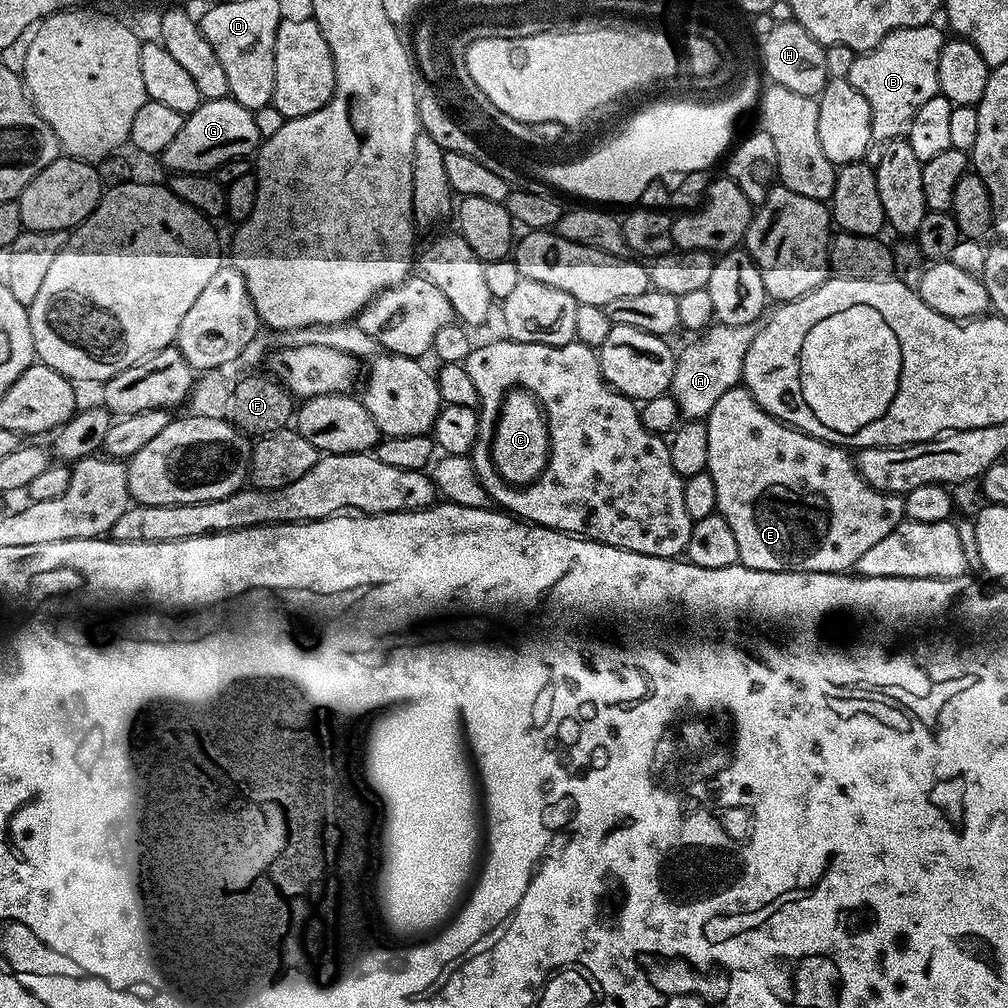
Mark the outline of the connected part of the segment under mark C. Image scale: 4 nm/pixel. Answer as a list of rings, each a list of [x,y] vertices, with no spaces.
[[[513,389],[508,392],[500,416],[496,422],[492,438],[492,456],[490,462],[505,483],[512,486],[527,486],[544,472],[548,464],[549,442],[548,421],[543,408],[536,397],[524,389]]]

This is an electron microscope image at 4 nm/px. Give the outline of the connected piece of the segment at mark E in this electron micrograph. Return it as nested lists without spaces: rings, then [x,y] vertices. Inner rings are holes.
[[[743,386],[726,390],[726,394],[722,394],[718,402],[714,402],[714,410],[710,410],[706,423],[710,438],[710,454],[706,471],[710,474],[710,478],[714,478],[714,487],[718,493],[716,510],[726,522],[726,526],[730,526],[730,531],[734,533],[734,542],[738,542],[739,563],[745,568],[762,572],[839,572],[844,574],[855,569],[858,558],[862,558],[862,554],[866,554],[870,546],[882,542],[882,538],[886,538],[886,534],[890,534],[890,530],[897,528],[900,521],[905,519],[903,495],[879,492],[877,488],[872,488],[857,472],[855,459],[841,445],[827,444],[824,440],[808,436],[797,428],[791,428],[790,425],[775,420],[770,413],[758,406],[758,402]]]

